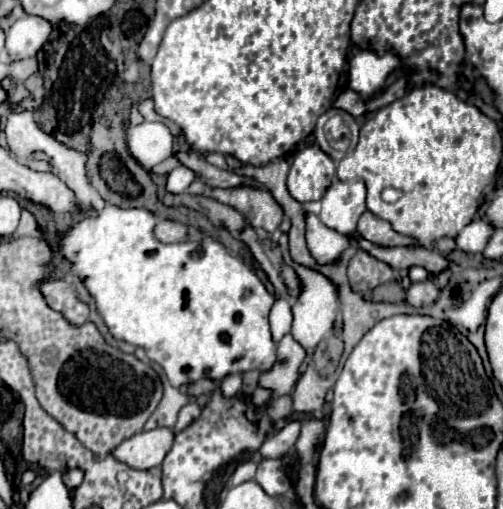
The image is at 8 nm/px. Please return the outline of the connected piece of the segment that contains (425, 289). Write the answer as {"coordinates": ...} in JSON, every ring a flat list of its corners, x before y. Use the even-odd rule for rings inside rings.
{"coordinates":[[414,282,408,290,406,290,406,302,410,306,424,306,424,304,432,304,438,298,438,288,430,282]]}

